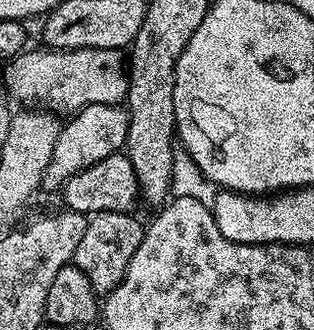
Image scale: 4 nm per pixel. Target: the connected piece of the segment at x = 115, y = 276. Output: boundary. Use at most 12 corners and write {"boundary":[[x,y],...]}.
{"boundary":[[132,212],[88,218],[74,264],[97,296],[118,288],[146,226]]}

